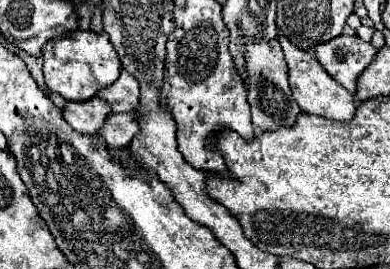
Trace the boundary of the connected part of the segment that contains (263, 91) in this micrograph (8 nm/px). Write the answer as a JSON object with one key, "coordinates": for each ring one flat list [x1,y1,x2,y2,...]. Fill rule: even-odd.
{"coordinates":[[253,40,245,42,245,68,247,68,247,94,249,94,249,104,251,104,251,116,253,124,259,130,275,130,279,126,291,126,295,124,297,114,301,108,291,96,289,82,287,82,287,64,283,60,283,50,277,42,273,40]]}

